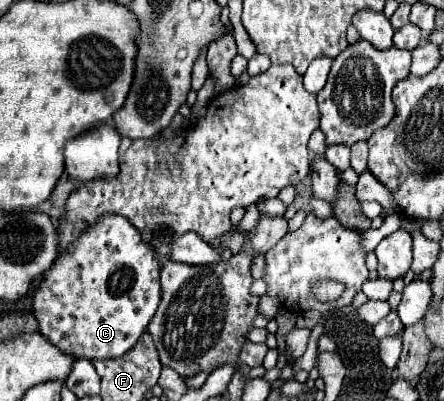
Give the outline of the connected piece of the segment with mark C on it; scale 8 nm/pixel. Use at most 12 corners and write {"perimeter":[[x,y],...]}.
{"perimeter":[[104,215],[32,297],[54,347],[116,359],[160,305],[160,261]]}

